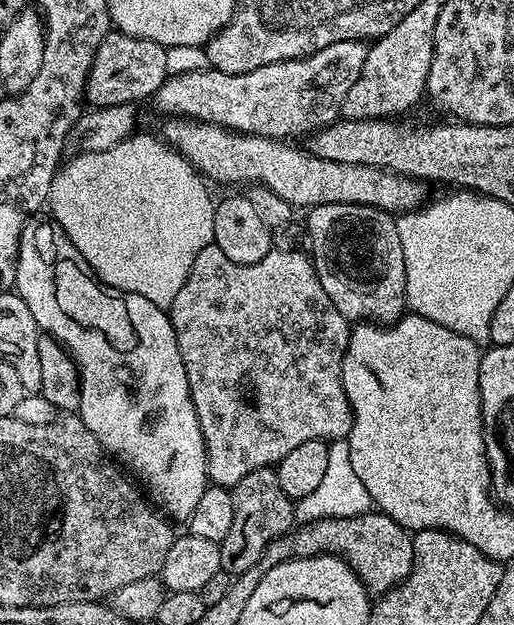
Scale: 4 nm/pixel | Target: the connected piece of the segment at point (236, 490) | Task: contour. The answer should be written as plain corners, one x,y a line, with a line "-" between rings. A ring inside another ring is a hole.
272,467
254,469
254,473
246,473
242,481
231,488
234,501
234,522
230,525
230,533
221,541
220,569
223,574
235,577
246,573
246,569
260,566
260,558
264,550
274,540
287,536
294,527
294,503
282,493
282,485
278,485
278,477

